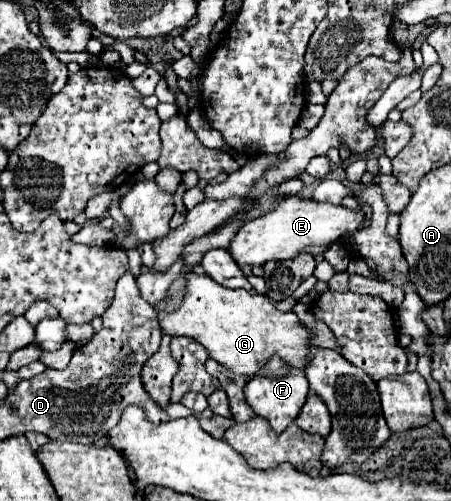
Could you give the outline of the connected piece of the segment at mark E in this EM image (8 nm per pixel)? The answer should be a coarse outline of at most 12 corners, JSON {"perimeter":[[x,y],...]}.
{"perimeter":[[288,196],[244,222],[228,252],[238,266],[320,254],[362,212]]}

